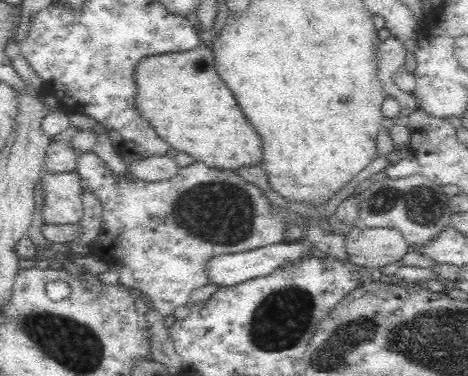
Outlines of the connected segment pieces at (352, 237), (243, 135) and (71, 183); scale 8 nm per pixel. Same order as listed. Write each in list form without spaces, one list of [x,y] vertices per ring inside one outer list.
[[[359,225],[344,235],[344,242],[348,262],[370,270],[400,261],[409,251],[404,235],[386,227],[368,228]]]
[[[206,43],[186,52],[144,59],[136,68],[136,81],[138,111],[174,150],[186,152],[210,168],[235,171],[264,164],[259,133],[219,77],[213,51]]]
[[[78,170],[41,176],[43,191],[43,222],[46,224],[77,224],[83,215],[82,188]]]

